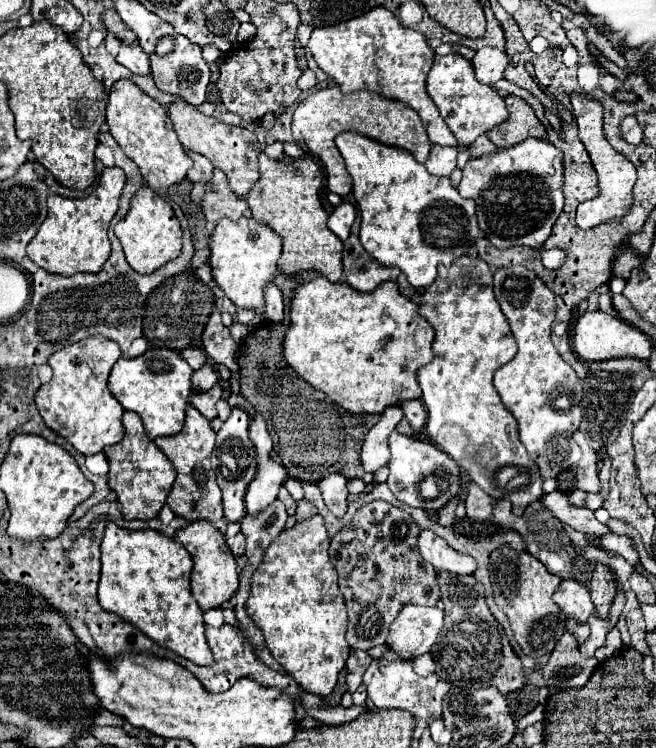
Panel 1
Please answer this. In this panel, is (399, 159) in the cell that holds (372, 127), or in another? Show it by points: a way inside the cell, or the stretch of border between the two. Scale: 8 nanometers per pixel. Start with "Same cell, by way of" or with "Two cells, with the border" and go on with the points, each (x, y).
Two cells, with the border (335, 141), (341, 132), (357, 131), (368, 136), (368, 138), (372, 138), (372, 140), (408, 150), (417, 159), (417, 162), (425, 165)

